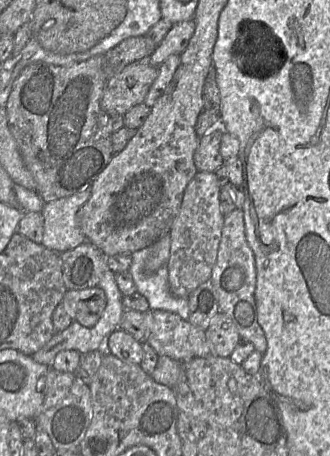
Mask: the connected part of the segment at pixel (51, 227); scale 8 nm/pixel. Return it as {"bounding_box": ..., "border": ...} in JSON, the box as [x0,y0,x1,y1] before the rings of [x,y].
{"bounding_box":[41,189,90,253],"border":[[[90,189],[44,204],[41,215],[44,220],[42,245],[62,253],[86,242],[76,214],[90,198]]]}

